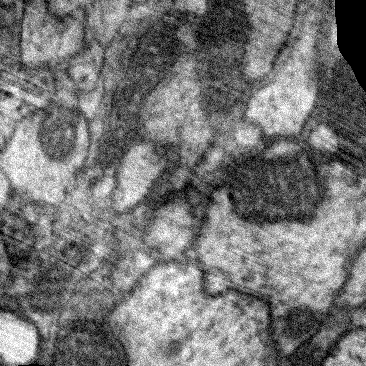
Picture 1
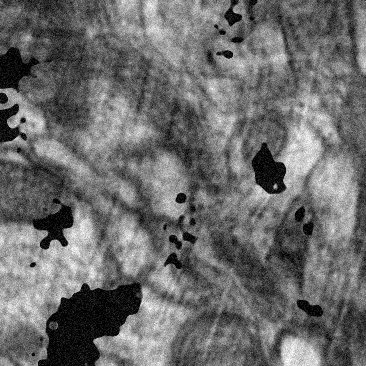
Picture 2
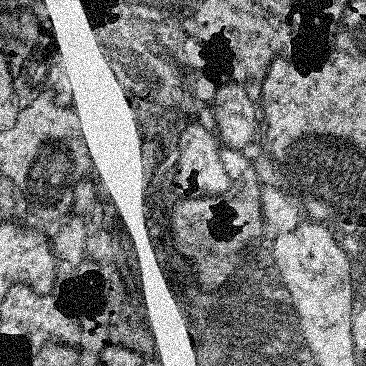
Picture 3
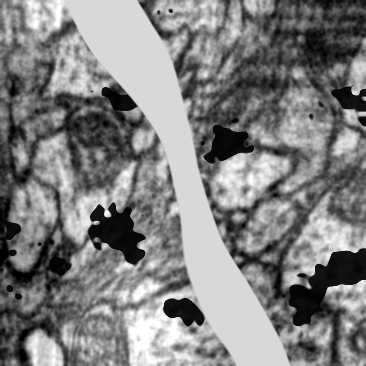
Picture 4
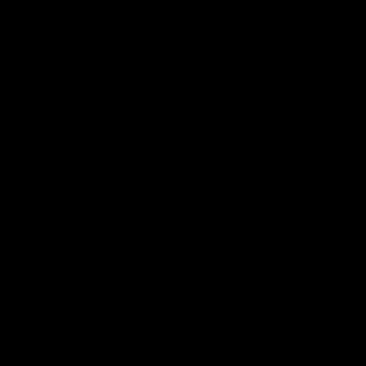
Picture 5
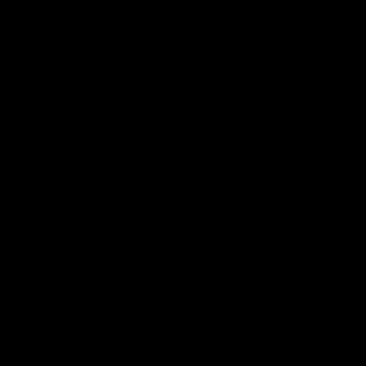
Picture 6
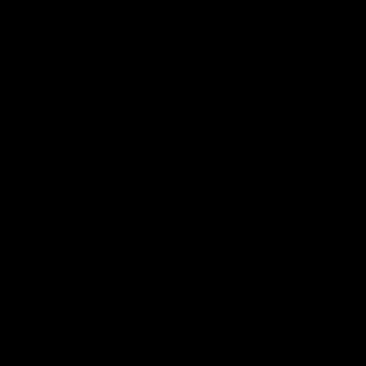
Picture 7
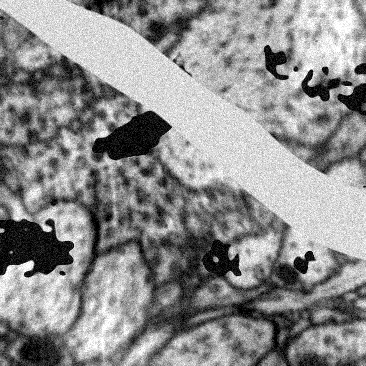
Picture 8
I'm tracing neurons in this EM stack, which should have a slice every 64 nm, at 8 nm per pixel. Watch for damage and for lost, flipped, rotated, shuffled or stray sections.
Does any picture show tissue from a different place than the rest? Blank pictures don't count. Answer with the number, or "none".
8

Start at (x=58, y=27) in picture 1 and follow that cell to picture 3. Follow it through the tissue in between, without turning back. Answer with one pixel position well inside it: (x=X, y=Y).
(x=17, y=255)

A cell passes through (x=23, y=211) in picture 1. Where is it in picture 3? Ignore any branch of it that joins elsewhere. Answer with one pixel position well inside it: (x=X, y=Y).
(x=39, y=72)

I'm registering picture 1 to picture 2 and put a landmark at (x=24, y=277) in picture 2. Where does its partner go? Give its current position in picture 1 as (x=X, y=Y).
(x=294, y=268)

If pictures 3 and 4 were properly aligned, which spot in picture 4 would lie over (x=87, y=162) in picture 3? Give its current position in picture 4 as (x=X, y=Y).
(x=134, y=159)

